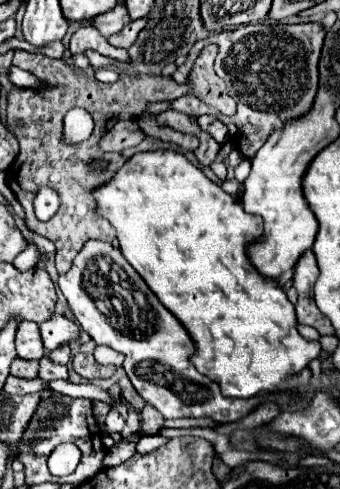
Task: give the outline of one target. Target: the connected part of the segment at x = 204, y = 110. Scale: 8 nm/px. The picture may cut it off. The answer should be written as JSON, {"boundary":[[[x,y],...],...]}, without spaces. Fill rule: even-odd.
{"boundary":[[[182,96],[182,98],[174,100],[174,102],[170,102],[170,106],[174,110],[178,110],[182,114],[188,114],[188,116],[194,116],[194,118],[198,118],[202,114],[214,114],[216,116],[216,110],[206,106],[204,102],[200,102],[196,96]]]}

